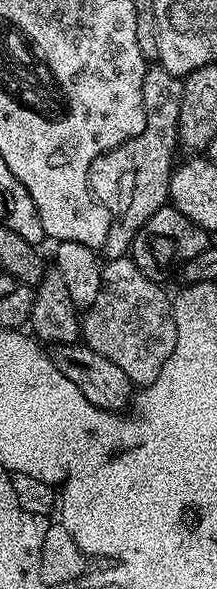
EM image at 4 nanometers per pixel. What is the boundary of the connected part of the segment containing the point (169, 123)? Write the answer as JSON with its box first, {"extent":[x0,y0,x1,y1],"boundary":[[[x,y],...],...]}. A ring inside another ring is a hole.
{"extent":[87,64,183,259],"boundary":[[[158,64],[152,65],[145,72],[145,80],[141,84],[145,104],[145,128],[141,136],[133,136],[133,140],[93,160],[87,183],[91,185],[95,201],[111,213],[109,236],[105,236],[105,244],[101,247],[108,259],[124,257],[149,216],[168,205],[167,189],[173,173],[171,153],[179,146],[182,95],[183,78]]]}

